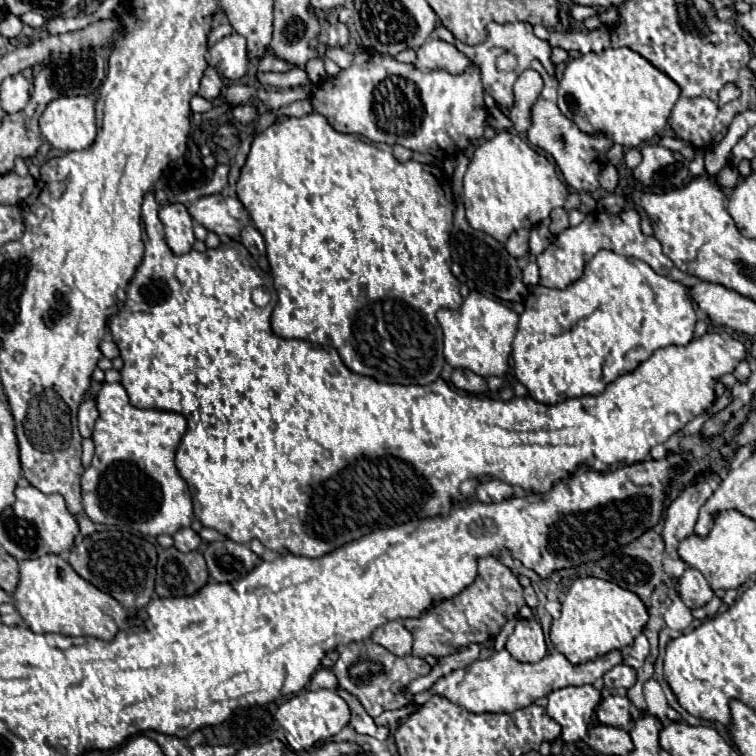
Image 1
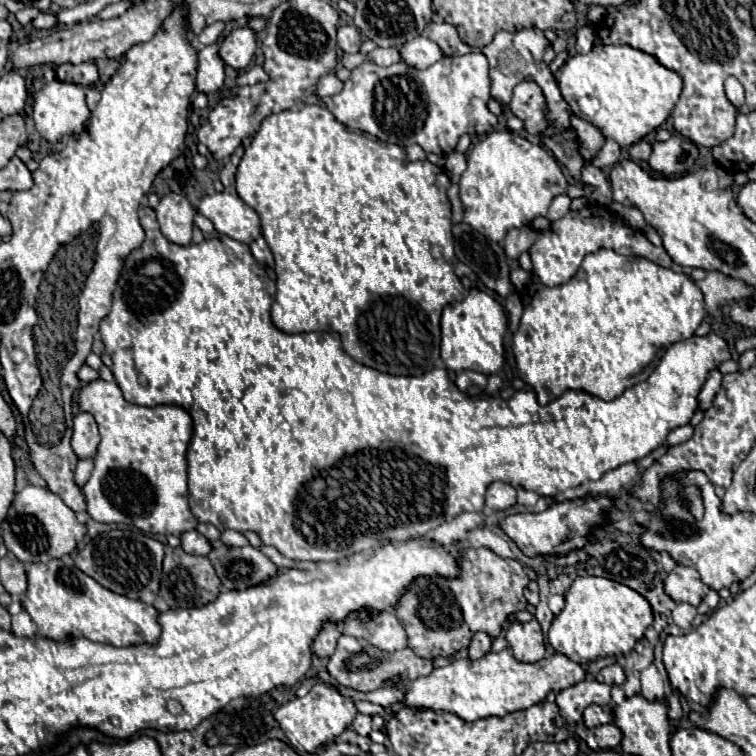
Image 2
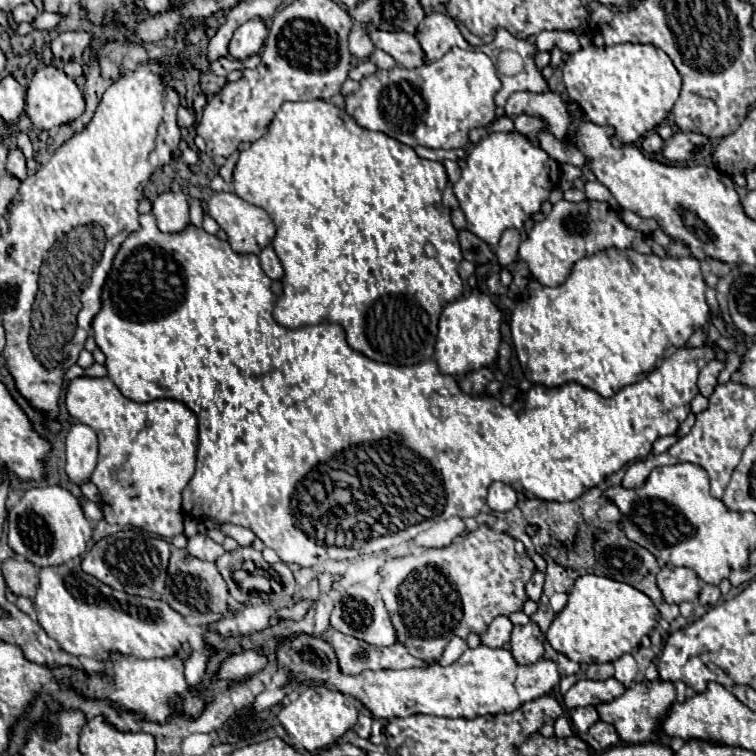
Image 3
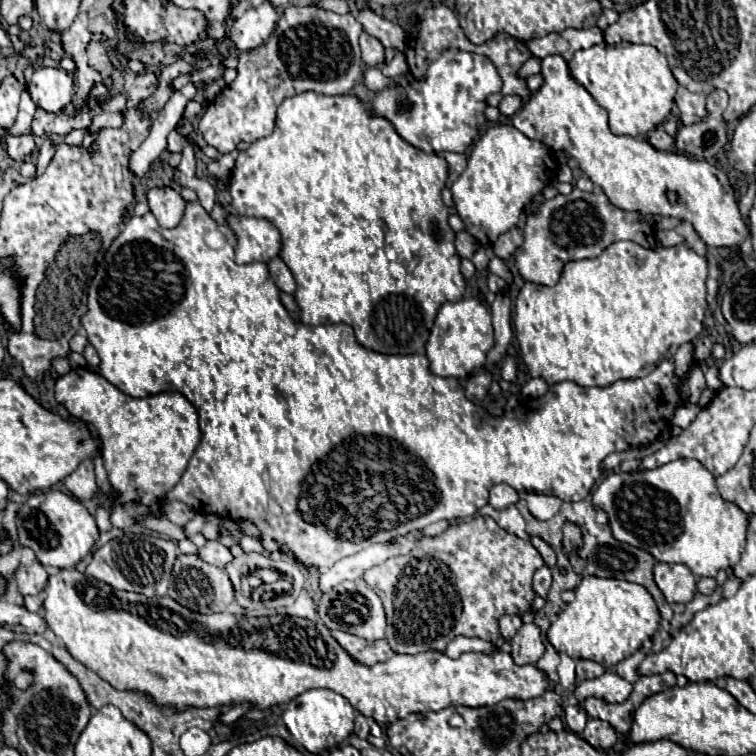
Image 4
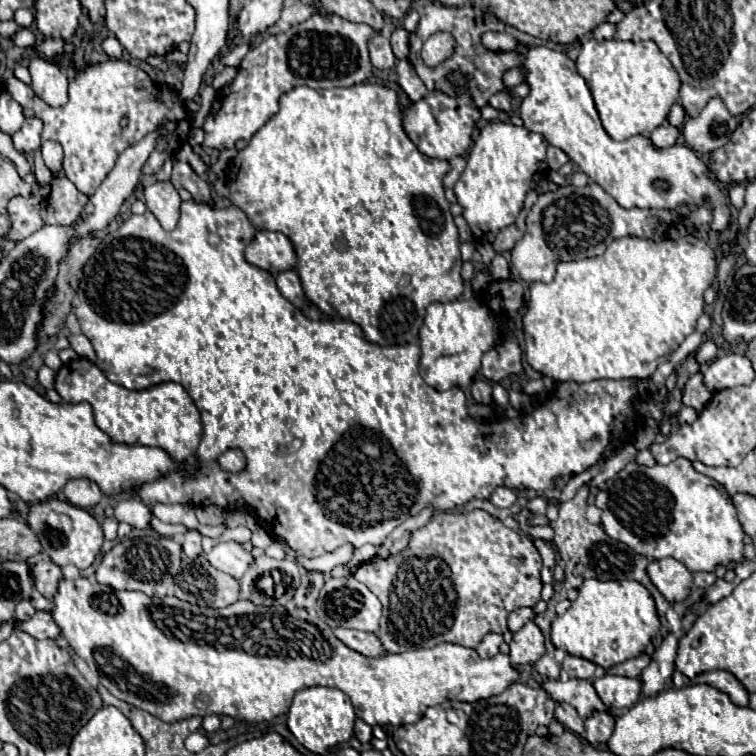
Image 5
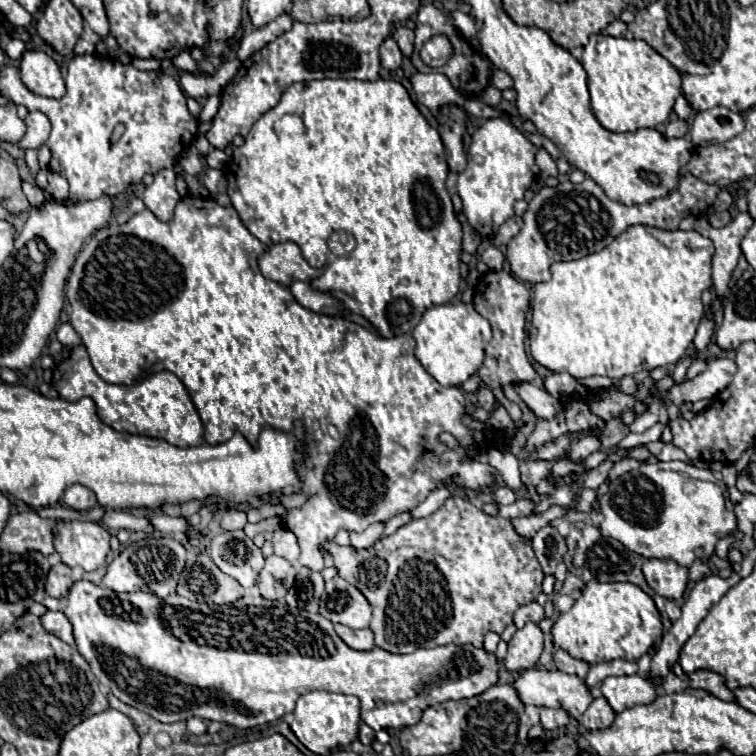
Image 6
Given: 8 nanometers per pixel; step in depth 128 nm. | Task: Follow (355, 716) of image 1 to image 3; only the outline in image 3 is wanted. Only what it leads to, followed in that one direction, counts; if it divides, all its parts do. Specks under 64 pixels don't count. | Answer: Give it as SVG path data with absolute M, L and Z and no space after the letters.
M360 714L360 716L358 716L358 722L356 722L356 726L354 726L356 734L358 734L360 738L368 738L368 736L370 736L370 724L372 724L372 716Z

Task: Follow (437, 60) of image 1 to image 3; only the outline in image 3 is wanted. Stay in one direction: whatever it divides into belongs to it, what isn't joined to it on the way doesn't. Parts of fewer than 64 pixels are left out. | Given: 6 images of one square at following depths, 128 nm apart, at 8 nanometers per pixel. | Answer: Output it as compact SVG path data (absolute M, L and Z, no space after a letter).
M372 30L370 38L376 48L388 52L404 68L418 68L424 62L424 52L420 52L420 44L416 44L416 38L408 32Z

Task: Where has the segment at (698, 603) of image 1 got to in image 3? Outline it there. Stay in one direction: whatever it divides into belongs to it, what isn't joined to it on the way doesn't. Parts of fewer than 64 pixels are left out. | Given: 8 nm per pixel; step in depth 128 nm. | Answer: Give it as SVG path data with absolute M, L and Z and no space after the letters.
M666 564L658 576L658 588L664 594L664 600L668 604L680 604L680 602L698 602L698 594L702 588L700 578L690 568L678 568Z

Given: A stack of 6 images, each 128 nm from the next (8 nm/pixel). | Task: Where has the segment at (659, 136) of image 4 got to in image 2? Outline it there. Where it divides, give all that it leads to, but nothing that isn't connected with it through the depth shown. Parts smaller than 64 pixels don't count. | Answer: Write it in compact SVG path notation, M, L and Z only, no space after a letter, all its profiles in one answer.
M640 140L634 146L630 146L630 158L638 162L646 162L652 154L652 142L650 140Z

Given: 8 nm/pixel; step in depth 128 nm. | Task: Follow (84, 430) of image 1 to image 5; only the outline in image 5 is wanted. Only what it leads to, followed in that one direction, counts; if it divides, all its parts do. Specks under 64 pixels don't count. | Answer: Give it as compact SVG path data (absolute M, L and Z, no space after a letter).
M70 480L66 486L64 486L64 496L66 500L72 504L72 506L78 506L78 508L92 508L94 504L100 502L102 498L102 492L96 484L92 484L90 480Z

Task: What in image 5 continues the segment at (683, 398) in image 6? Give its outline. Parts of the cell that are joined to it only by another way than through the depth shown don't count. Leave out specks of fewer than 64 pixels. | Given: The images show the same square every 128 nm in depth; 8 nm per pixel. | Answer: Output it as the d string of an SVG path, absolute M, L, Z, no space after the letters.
M726 354L710 362L708 370L702 374L704 384L710 392L724 390L724 388L734 388L742 384L752 382L752 364L746 356L740 354Z

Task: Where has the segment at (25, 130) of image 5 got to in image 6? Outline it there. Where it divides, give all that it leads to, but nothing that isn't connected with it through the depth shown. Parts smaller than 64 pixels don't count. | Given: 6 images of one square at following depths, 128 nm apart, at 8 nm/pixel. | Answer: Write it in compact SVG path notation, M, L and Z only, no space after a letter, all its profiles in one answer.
M30 112L24 118L28 132L24 134L24 138L20 140L20 148L40 148L46 140L48 140L48 132L50 132L50 120L46 118L46 114L42 112Z

